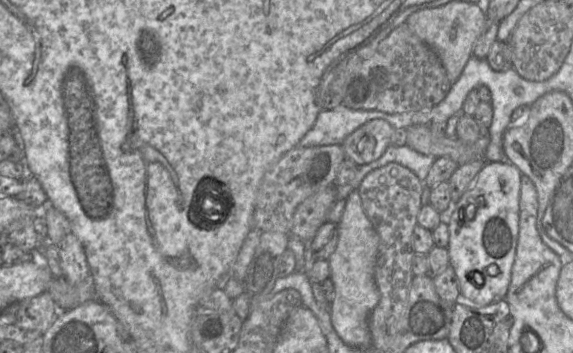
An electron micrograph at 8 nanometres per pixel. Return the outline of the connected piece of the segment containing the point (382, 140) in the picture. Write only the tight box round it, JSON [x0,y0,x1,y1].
[341,119,393,165]

